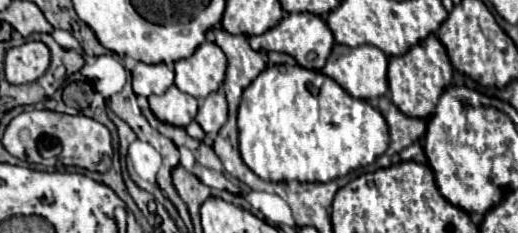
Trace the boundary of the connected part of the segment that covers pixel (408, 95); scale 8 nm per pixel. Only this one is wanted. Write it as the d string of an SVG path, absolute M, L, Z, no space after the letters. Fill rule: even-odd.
M428 36L414 48L410 48L404 56L394 56L388 60L388 84L392 92L392 102L412 118L428 118L432 116L440 94L452 82L452 64L448 60L446 48L440 44L436 36Z

